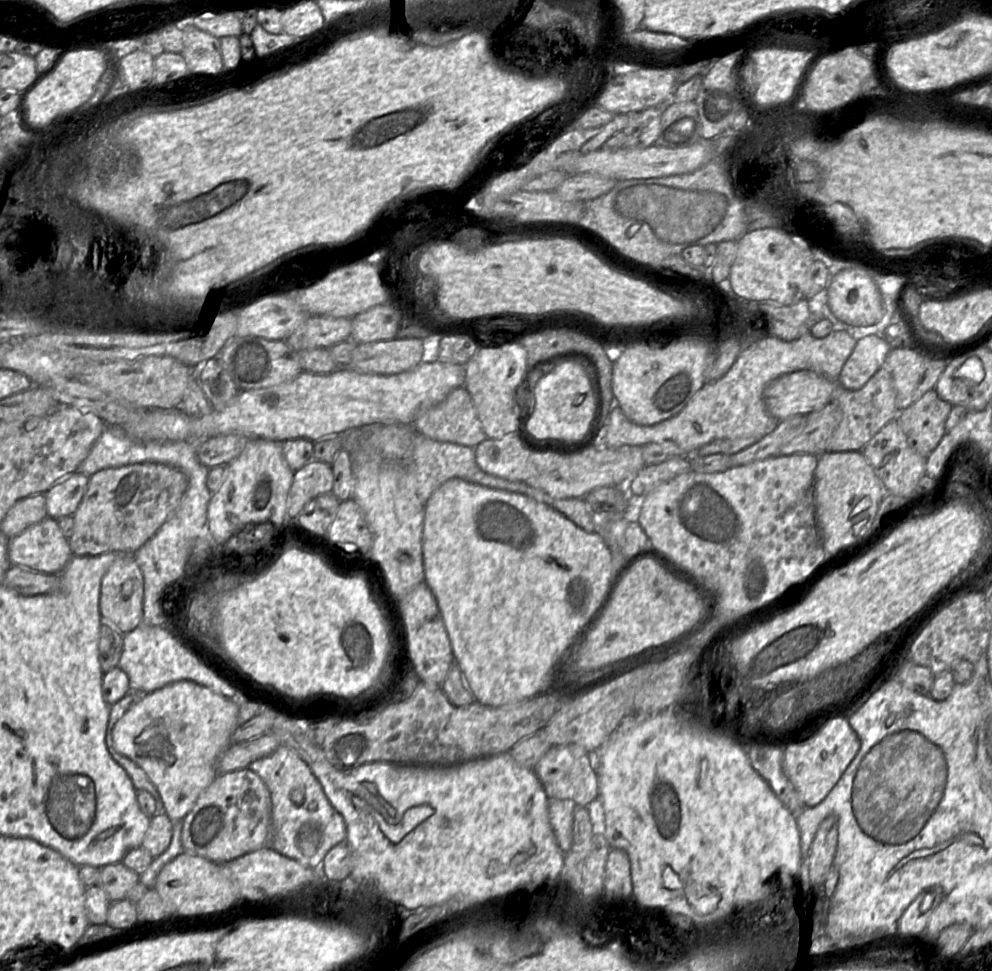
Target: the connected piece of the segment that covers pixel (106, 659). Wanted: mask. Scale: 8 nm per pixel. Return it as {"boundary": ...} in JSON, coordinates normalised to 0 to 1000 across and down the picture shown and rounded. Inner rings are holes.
{"boundary":[[[104,639],[101,647],[99,673],[100,683],[105,693],[119,686],[124,670],[124,654],[109,639]]]}

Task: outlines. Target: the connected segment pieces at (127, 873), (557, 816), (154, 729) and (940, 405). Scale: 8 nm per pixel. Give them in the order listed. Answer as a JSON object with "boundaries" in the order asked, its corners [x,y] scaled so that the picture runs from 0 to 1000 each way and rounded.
{"boundaries":[[[[122,888],[101,895],[100,913],[107,920],[112,930],[127,925],[129,918],[140,908],[140,901]]],[[[553,823],[553,844],[561,869],[571,881],[578,866],[578,846],[582,828],[574,823]]],[[[183,700],[141,718],[140,721],[128,731],[124,738],[116,745],[113,751],[113,764],[119,775],[133,783],[146,794],[162,820],[166,832],[166,838],[175,848],[181,848],[195,832],[201,819],[220,799],[219,785],[225,774],[234,766],[234,756],[240,749],[240,735],[241,727],[238,724],[214,713],[206,706],[200,705],[194,701]]],[[[939,401],[905,425],[904,433],[913,448],[916,459],[929,471],[934,472],[953,448],[953,436],[959,421],[960,417],[950,412],[943,401]]]]}

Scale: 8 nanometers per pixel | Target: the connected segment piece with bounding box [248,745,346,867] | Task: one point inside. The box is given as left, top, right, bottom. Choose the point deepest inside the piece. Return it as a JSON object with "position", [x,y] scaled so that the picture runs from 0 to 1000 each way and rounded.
{"position":[306,851]}

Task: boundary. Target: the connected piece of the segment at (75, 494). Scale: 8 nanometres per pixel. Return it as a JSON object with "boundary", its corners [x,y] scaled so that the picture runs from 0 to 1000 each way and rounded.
{"boundary":[[[75,486],[54,498],[44,509],[47,532],[58,536],[65,531],[73,531],[88,504],[89,494],[90,490]]]}

